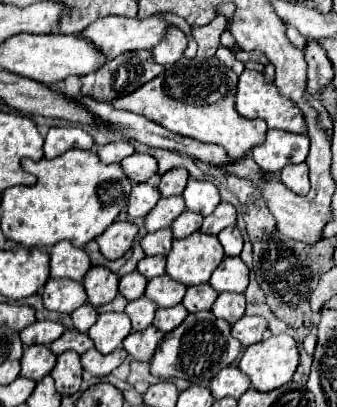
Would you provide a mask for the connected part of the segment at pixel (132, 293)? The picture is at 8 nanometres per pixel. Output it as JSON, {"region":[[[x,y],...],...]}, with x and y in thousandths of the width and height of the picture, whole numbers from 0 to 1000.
{"region":[[[386,668],[356,683],[356,722],[380,737],[404,737],[404,732],[427,727],[433,698],[439,698],[439,688],[415,668]]]}

